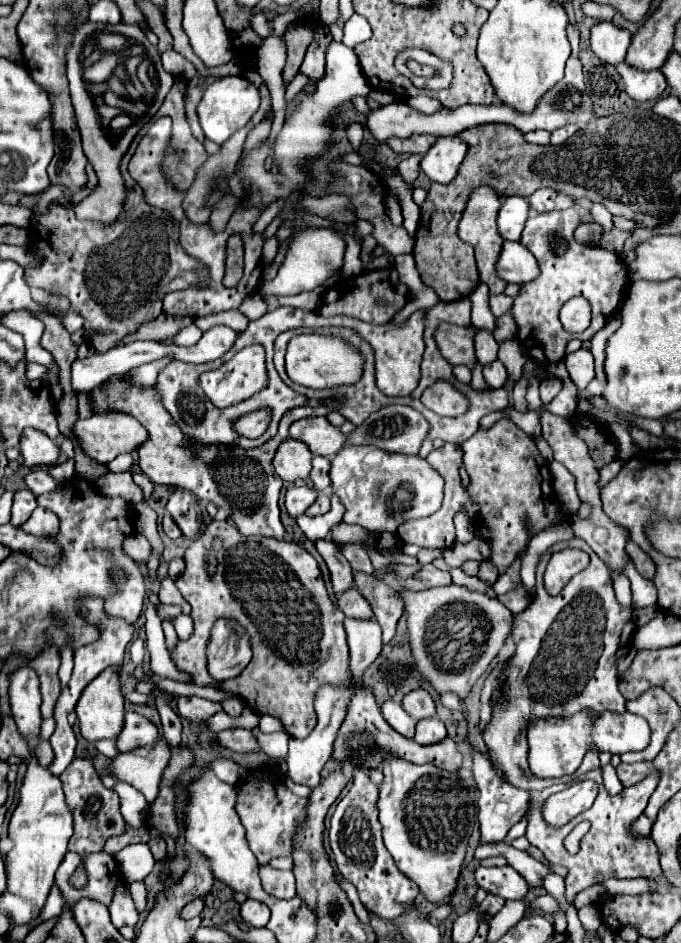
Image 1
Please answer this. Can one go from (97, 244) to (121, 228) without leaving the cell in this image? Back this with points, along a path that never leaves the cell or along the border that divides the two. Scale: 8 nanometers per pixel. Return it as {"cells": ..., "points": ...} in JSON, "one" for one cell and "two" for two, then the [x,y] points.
{"cells":"one","points":[[109,239]]}

